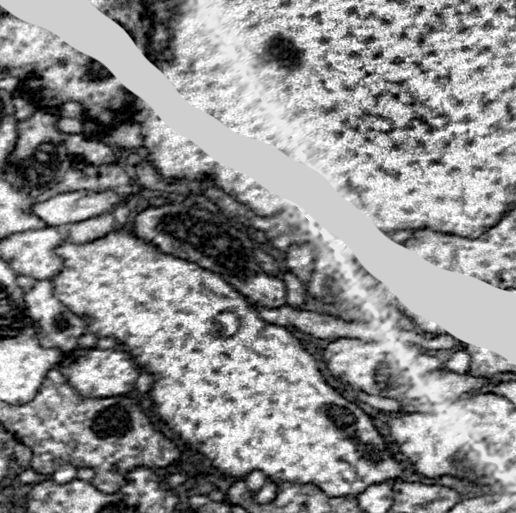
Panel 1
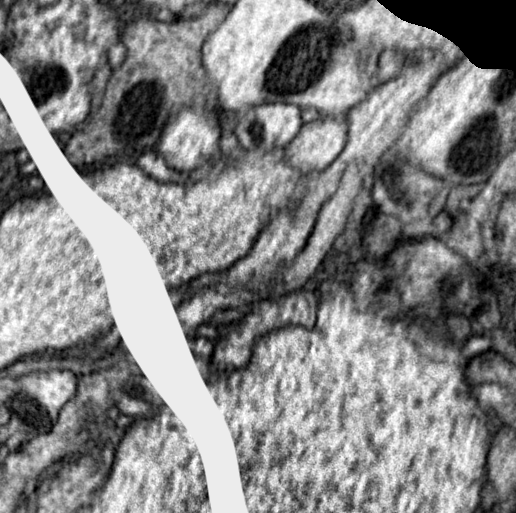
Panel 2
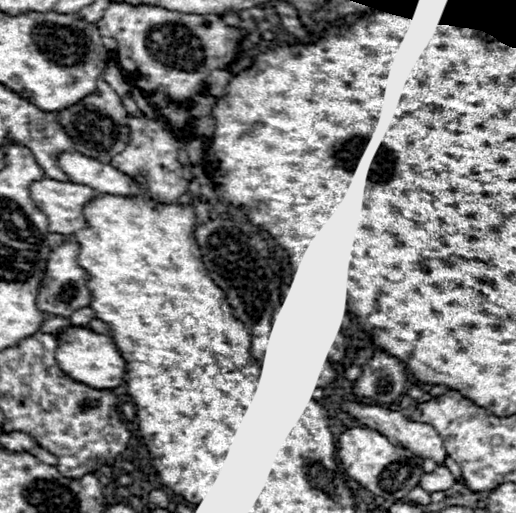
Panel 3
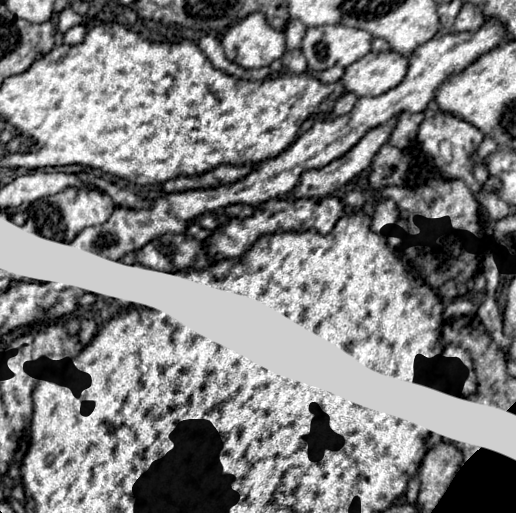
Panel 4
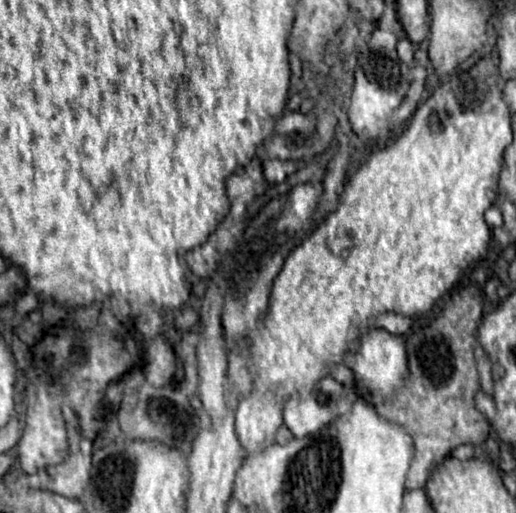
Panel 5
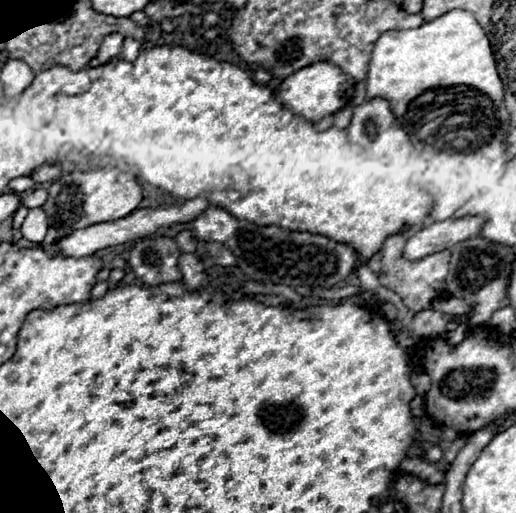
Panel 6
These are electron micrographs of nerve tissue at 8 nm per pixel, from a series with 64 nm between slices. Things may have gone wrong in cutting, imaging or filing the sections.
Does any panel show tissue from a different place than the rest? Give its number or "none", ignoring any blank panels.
none

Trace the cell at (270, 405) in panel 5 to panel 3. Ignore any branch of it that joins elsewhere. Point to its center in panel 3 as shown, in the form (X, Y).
(62, 202)

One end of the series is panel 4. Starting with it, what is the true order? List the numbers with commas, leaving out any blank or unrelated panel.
4, 2, 5, 1, 6, 3

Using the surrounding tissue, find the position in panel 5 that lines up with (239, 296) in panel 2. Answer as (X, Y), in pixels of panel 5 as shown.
(262, 240)

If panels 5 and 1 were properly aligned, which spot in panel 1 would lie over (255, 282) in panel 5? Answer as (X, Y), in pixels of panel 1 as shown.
(185, 241)

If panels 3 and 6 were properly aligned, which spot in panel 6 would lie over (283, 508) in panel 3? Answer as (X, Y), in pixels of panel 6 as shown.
(114, 92)

